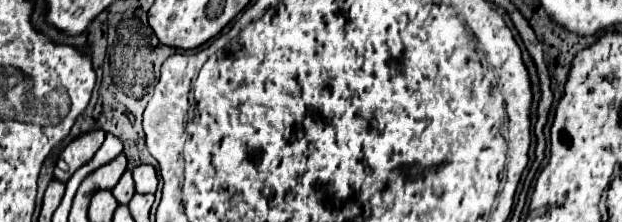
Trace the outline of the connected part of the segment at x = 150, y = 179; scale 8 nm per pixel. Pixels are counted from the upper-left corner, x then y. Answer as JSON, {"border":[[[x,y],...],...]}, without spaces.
{"border":[[[145,163],[137,165],[137,167],[133,169],[133,179],[135,179],[135,189],[137,189],[137,193],[155,193],[155,191],[157,191],[159,179],[157,179],[155,167],[145,165]]]}

